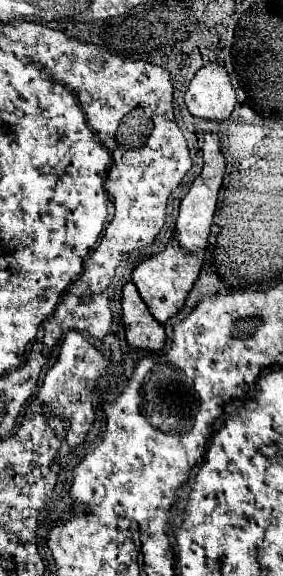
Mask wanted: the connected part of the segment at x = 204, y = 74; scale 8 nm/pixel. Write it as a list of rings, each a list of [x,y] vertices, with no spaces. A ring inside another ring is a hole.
[[[208,64],[196,72],[186,96],[186,108],[192,116],[204,120],[226,120],[236,104],[236,92],[230,84],[226,68]]]

